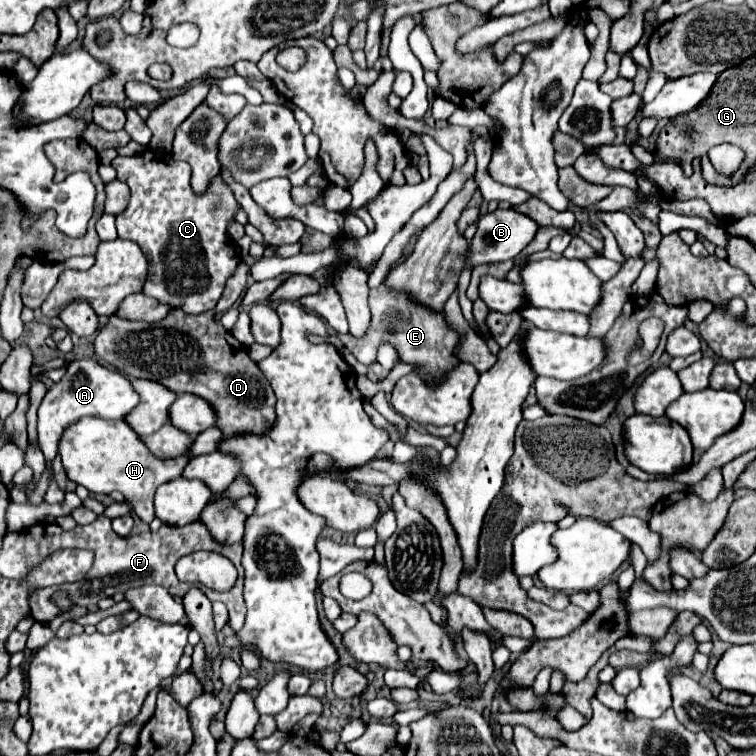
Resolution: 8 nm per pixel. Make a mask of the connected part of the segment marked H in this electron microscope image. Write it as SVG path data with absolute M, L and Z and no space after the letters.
M81 418L69 426L59 442L59 454L67 476L85 486L93 494L108 495L119 491L131 504L133 512L143 520L151 522L155 518L153 494L155 490L175 478L181 478L187 464L185 456L179 458L157 458L143 444L141 436L129 428L125 420L101 420L101 418Z

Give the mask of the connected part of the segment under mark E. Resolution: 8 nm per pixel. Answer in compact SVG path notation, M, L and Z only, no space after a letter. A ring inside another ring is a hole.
M385 284L369 292L369 308L373 318L363 340L353 338L351 334L339 334L339 340L355 354L355 358L361 364L369 366L377 360L377 348L383 340L393 344L393 348L399 352L403 362L417 366L415 374L419 374L421 380L429 380L429 384L435 384L435 380L445 376L449 368L455 368L459 364L459 360L453 356L459 336L457 332L449 330L443 312L433 312L429 308L423 308L421 304L403 296L401 292L389 292Z

